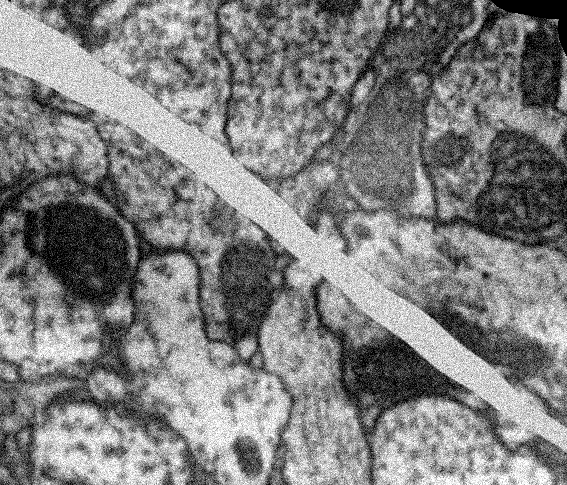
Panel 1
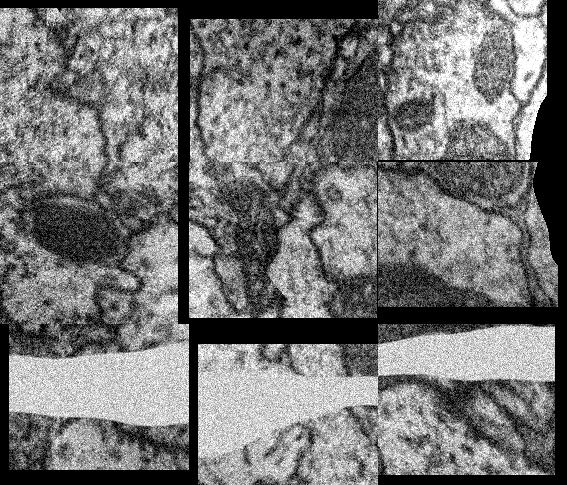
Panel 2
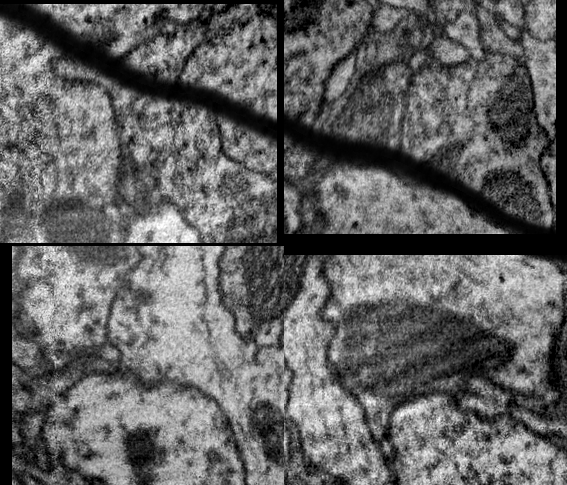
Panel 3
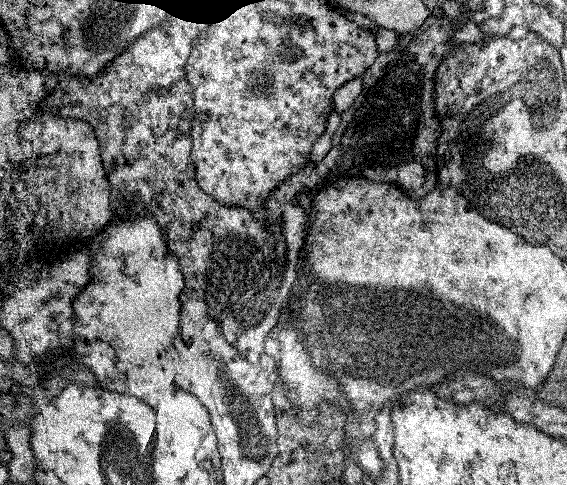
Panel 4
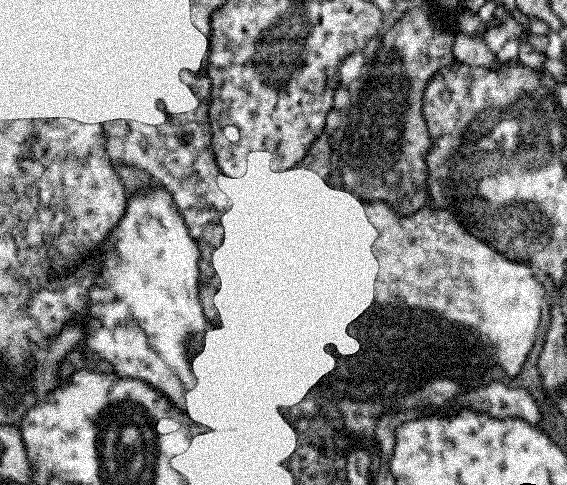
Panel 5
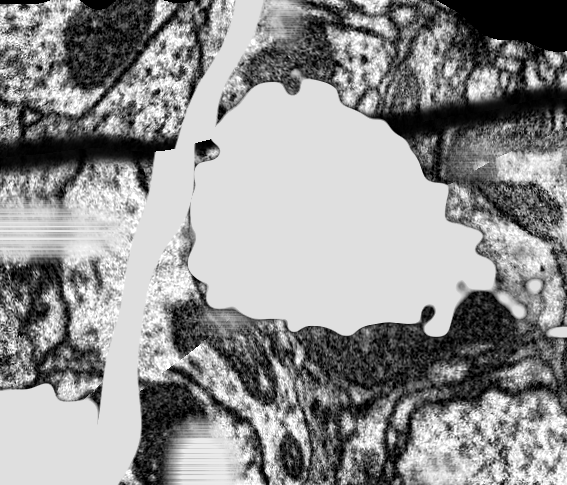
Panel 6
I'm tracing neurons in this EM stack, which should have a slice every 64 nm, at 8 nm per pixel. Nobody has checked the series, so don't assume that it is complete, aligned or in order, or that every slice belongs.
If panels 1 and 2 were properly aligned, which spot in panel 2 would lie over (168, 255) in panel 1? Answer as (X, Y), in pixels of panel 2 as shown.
(170, 236)

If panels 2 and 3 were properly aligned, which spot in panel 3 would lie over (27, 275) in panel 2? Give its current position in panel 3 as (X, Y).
(43, 294)

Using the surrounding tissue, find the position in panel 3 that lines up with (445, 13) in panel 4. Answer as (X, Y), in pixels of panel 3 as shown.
(417, 26)

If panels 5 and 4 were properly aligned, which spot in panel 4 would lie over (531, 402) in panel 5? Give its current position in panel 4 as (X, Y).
(548, 402)

